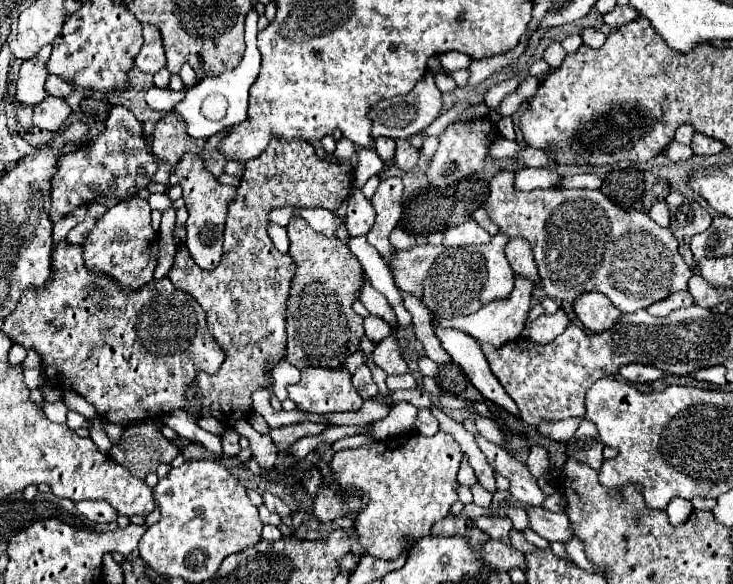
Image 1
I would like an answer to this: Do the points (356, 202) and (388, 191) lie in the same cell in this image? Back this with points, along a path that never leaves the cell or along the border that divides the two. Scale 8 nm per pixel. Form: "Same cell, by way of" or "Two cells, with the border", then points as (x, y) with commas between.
Two cells, with the border (366, 236), (367, 233), (369, 233), (369, 231), (373, 229), (376, 219), (376, 211), (372, 208), (370, 200)

